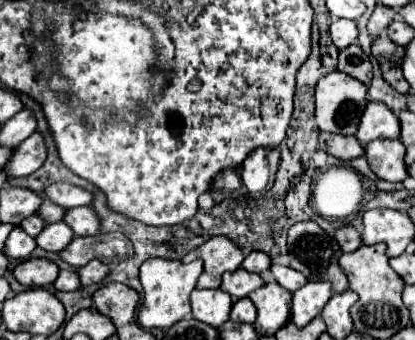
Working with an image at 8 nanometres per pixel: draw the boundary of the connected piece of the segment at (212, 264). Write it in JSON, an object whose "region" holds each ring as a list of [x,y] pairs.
{"region":[[[211,237],[201,247],[189,251],[181,261],[191,263],[195,259],[201,259],[205,263],[203,273],[197,281],[197,287],[199,289],[217,289],[221,285],[221,275],[225,271],[239,269],[239,265],[243,261],[243,253],[227,237]]]}

